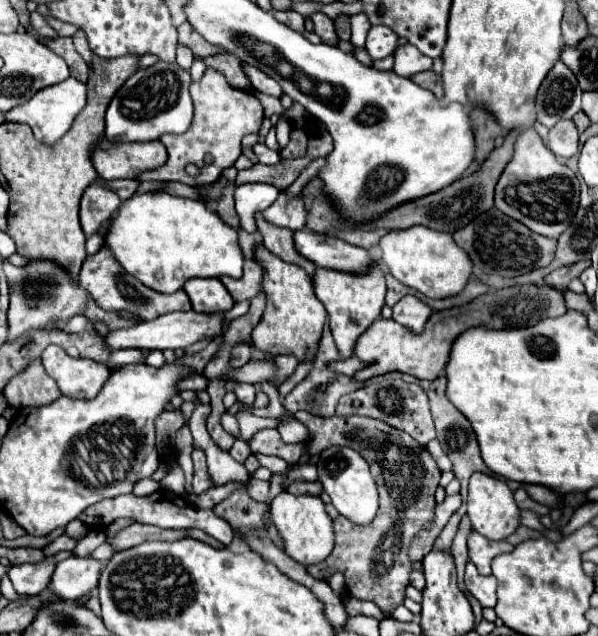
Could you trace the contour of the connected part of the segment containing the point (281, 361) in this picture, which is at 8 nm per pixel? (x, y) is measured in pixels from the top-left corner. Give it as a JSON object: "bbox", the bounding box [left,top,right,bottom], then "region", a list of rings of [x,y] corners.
{"bbox":[273,356,298,386],"region":[[[277,356],[277,358],[273,360],[273,364],[277,364],[275,384],[277,384],[277,386],[283,384],[283,380],[293,374],[293,370],[297,368],[298,363],[297,358],[293,358],[293,356]]]}

